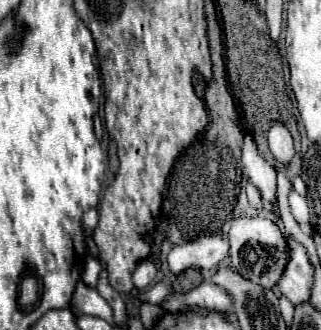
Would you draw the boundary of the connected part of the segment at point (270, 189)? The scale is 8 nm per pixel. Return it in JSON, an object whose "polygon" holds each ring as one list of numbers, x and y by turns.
{"polygon":[[245,133,245,145,243,145,243,157,241,157,243,173,249,179,251,185,255,185,263,199,271,205,277,203,277,185,275,185,275,169,259,157,259,151,255,149,255,141,251,141,251,135]]}

